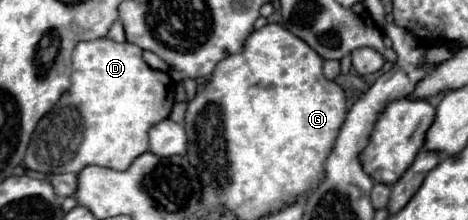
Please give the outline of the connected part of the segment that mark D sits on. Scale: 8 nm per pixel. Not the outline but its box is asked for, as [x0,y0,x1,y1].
[24,38,174,174]

